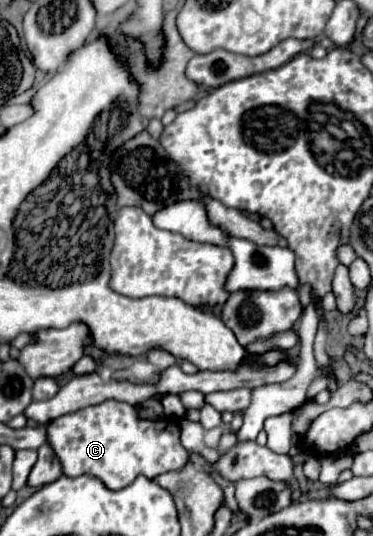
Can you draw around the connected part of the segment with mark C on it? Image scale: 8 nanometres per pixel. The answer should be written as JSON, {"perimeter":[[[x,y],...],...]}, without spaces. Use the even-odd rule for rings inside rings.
{"perimeter":[[[102,401],[98,405],[84,407],[74,413],[66,413],[46,427],[46,443],[58,457],[62,465],[62,473],[66,477],[80,477],[80,475],[94,475],[98,477],[108,489],[118,491],[128,487],[138,475],[146,479],[156,479],[168,471],[178,471],[190,461],[190,453],[180,443],[180,419],[176,417],[162,417],[162,421],[142,419],[138,409],[130,403],[122,401]]]}

